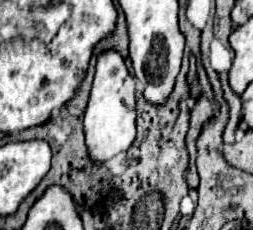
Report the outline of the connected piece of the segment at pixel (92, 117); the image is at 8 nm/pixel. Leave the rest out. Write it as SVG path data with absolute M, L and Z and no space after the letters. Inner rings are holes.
M114 50L104 52L96 62L96 76L90 92L90 102L84 116L84 136L90 160L94 164L104 164L112 156L130 150L136 138L136 102L134 102L136 82L128 74L122 56Z

